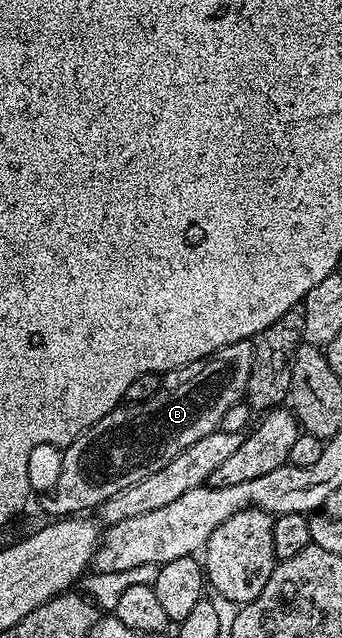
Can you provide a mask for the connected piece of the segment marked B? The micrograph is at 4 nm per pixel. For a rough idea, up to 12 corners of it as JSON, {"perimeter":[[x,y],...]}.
{"perimeter":[[251,340],[161,376],[63,446],[48,515],[95,510],[220,428]]}

